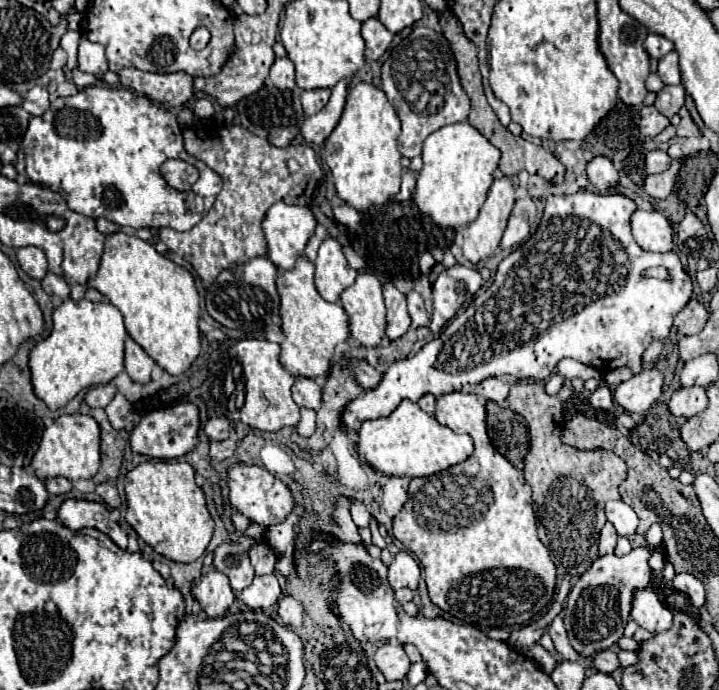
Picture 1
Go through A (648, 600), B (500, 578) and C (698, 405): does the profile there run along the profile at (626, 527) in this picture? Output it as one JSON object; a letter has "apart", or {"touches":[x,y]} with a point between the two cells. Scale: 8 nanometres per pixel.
{"A":"apart","B":"apart","C":"apart"}

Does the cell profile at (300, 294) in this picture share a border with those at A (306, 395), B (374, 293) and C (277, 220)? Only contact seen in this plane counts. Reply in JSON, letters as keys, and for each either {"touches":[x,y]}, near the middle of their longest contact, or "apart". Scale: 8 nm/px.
{"A":{"touches":[305,376]},"B":{"touches":[348,318]},"C":{"touches":[294,264]}}

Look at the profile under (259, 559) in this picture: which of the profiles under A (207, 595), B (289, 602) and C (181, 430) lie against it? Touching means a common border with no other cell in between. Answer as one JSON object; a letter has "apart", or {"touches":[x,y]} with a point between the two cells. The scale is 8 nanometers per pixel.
{"A":"apart","B":"apart","C":"apart"}

